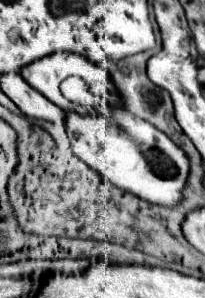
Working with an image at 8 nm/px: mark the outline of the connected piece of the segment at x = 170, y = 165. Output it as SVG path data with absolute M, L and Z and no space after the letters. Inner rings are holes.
M118 105L94 115L64 111L64 125L70 133L72 153L116 187L166 207L182 201L182 189L188 179L188 157L172 143L172 139L168 139L148 121ZM92 119L100 125L90 125Z

